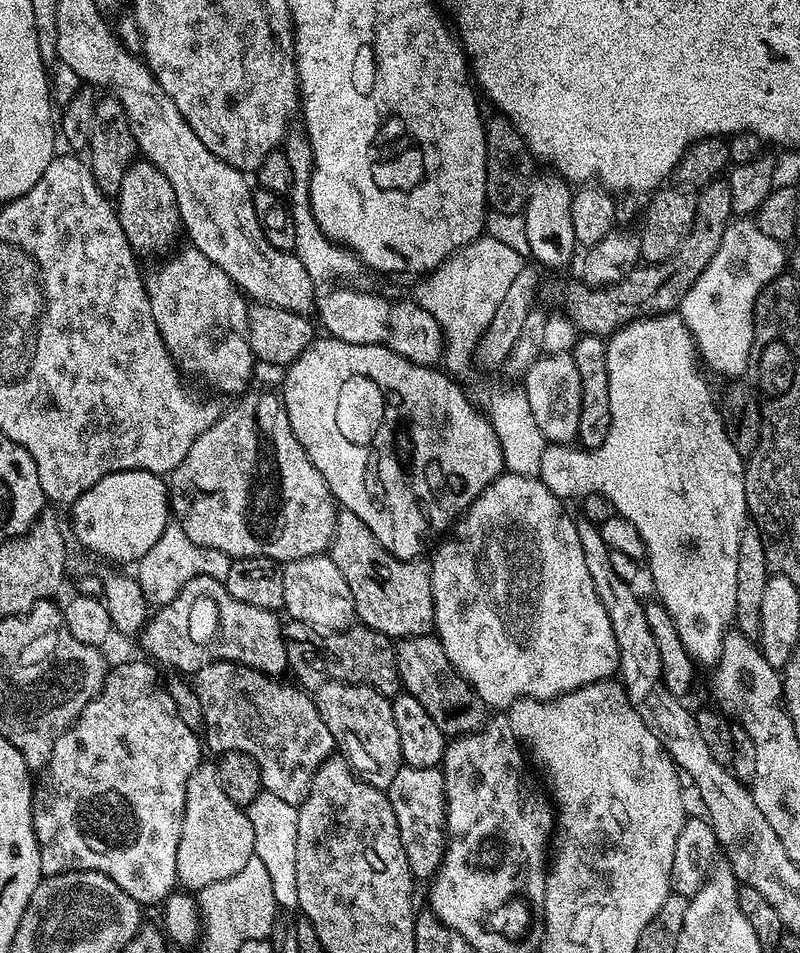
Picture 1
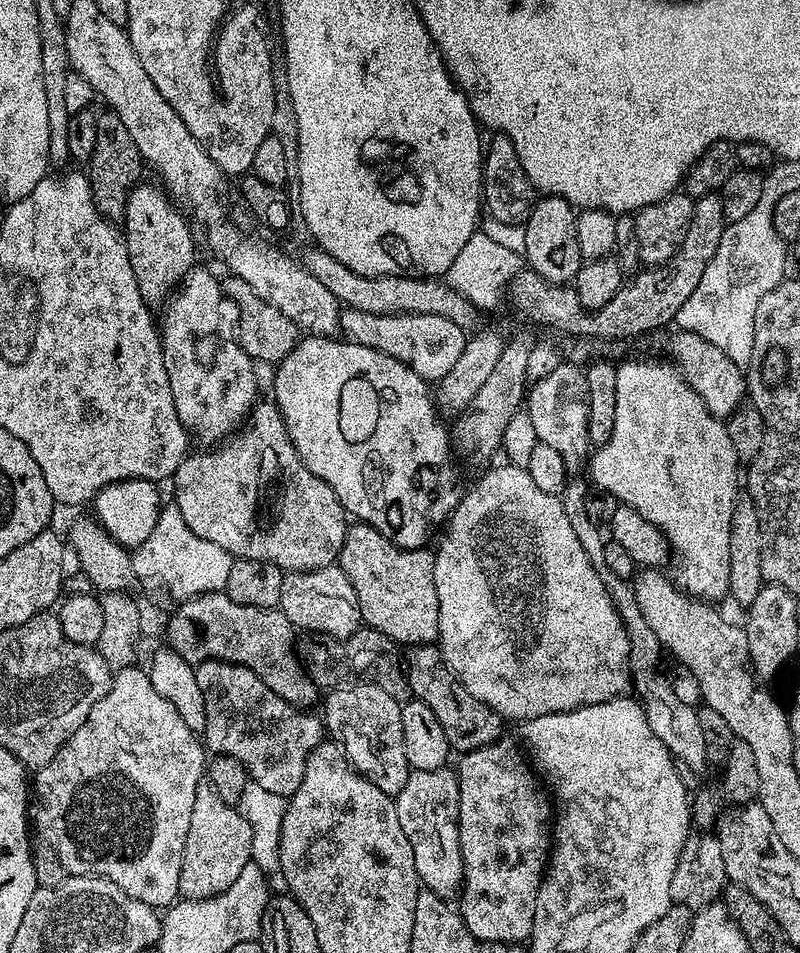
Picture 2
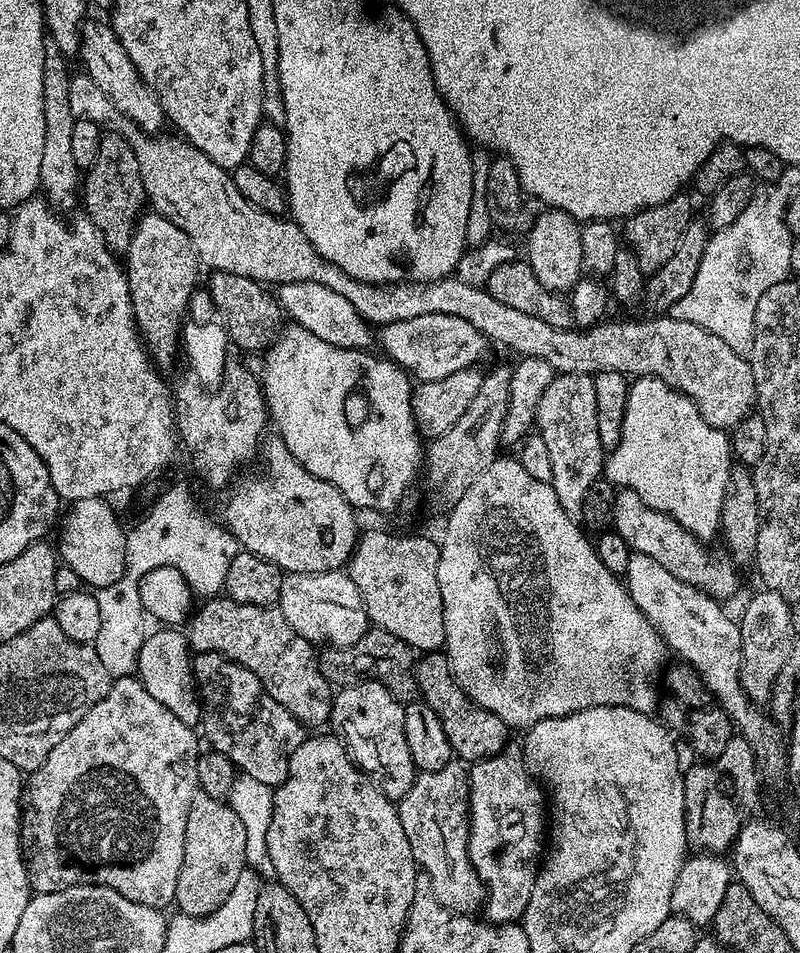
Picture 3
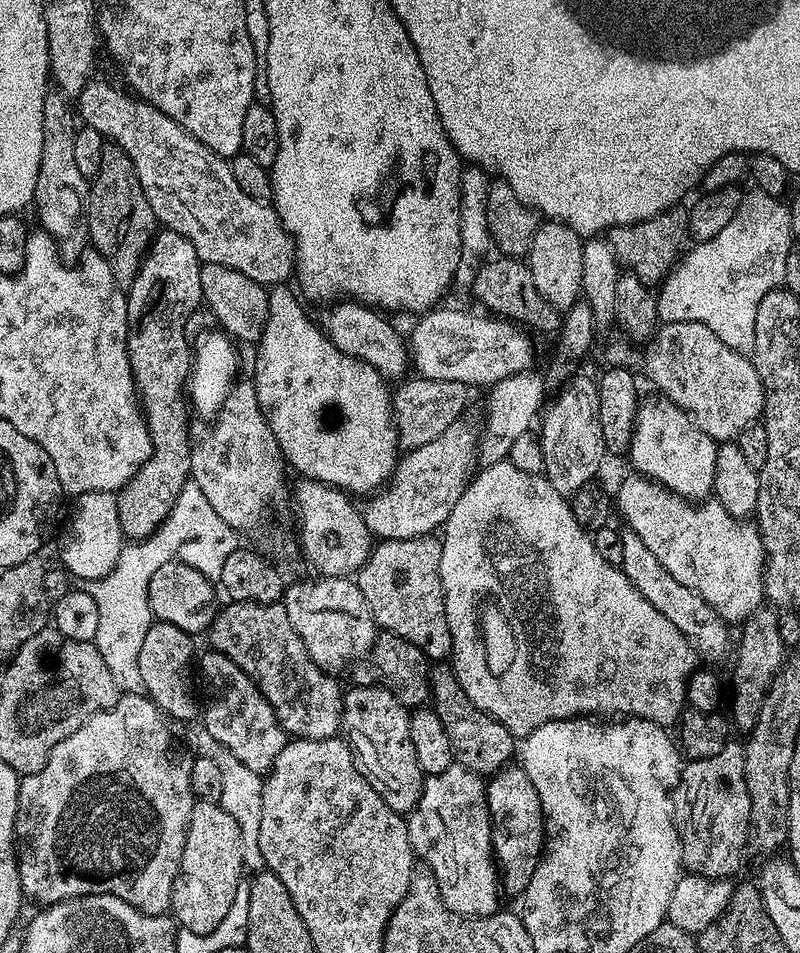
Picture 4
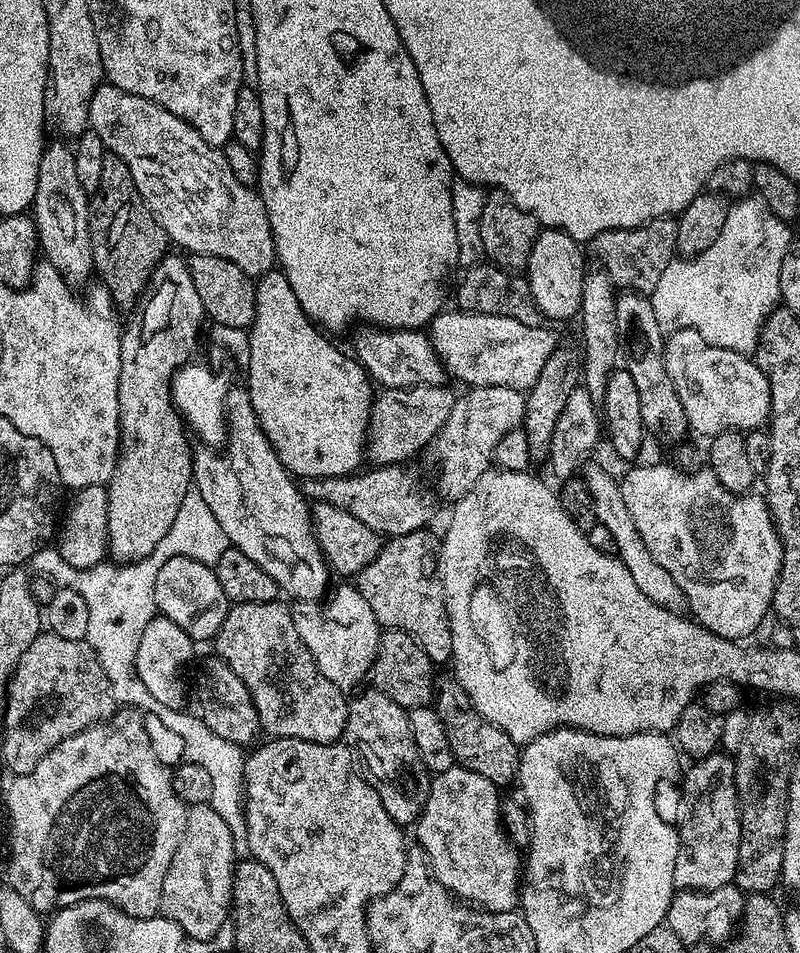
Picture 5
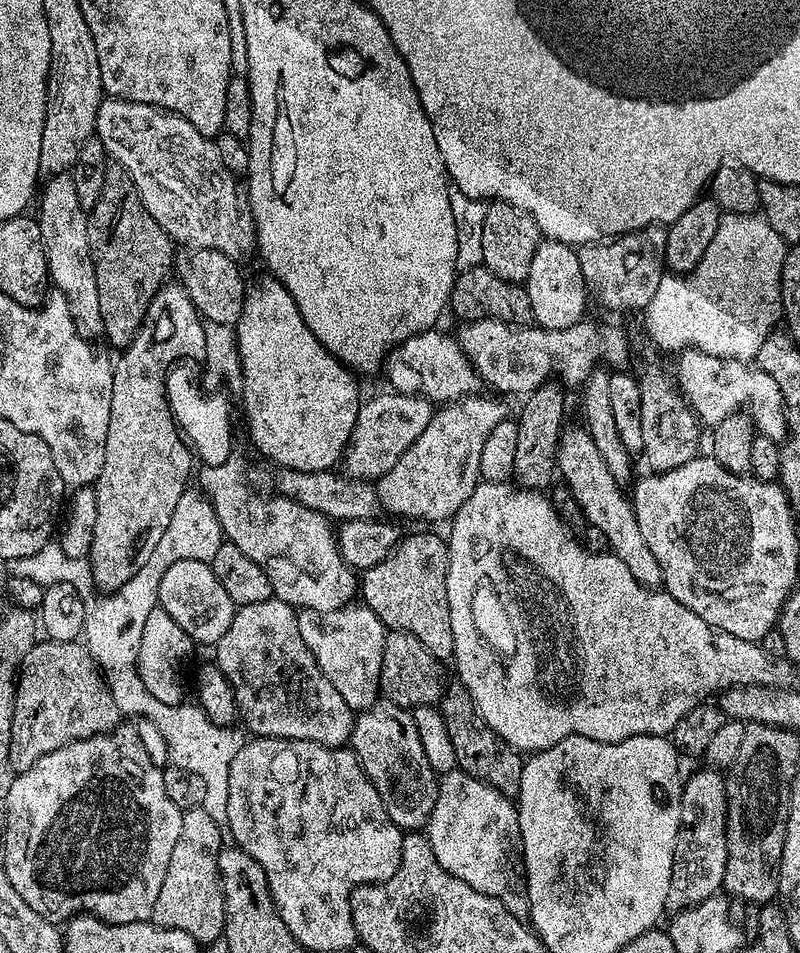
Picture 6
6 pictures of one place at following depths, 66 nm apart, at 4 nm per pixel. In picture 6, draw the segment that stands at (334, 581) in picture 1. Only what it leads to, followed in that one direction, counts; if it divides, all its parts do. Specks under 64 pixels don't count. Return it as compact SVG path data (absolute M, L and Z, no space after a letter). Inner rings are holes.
M353 602L338 610L310 610L301 608L296 613L298 618L298 631L302 634L302 642L306 642L306 650L314 654L314 662L318 670L342 694L342 699L346 701L346 706L352 708L353 713L359 714L366 711L372 704L381 699L380 675L382 674L382 650L384 649L384 638L386 629L384 623L374 614L374 610L365 608L363 603Z

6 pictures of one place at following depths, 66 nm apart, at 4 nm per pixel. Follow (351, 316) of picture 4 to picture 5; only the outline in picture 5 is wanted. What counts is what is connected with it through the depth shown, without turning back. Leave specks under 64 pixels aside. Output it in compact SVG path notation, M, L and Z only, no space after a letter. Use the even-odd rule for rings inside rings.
M368 326L365 329L365 332L353 334L351 351L355 359L359 360L361 366L366 369L369 377L381 389L413 388L423 384L445 383L446 369L432 349L431 339L423 331L411 328L385 330L375 326Z

